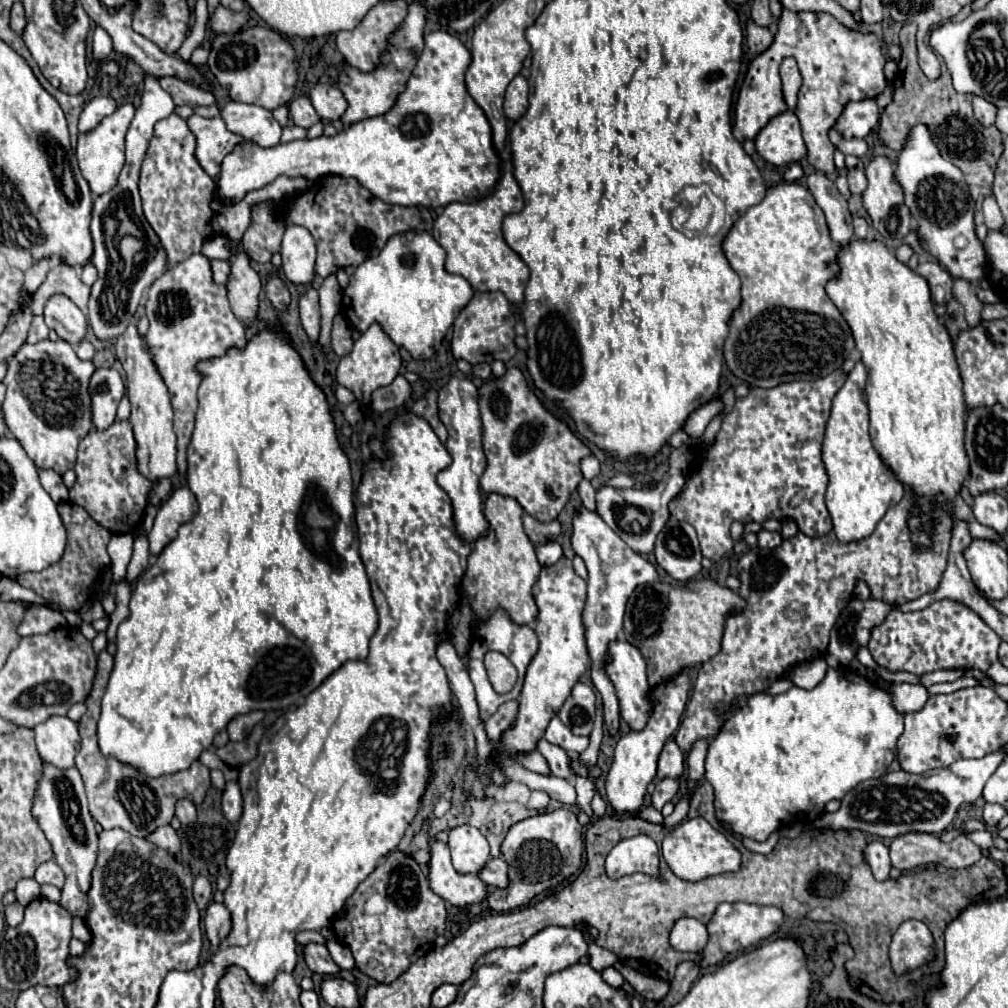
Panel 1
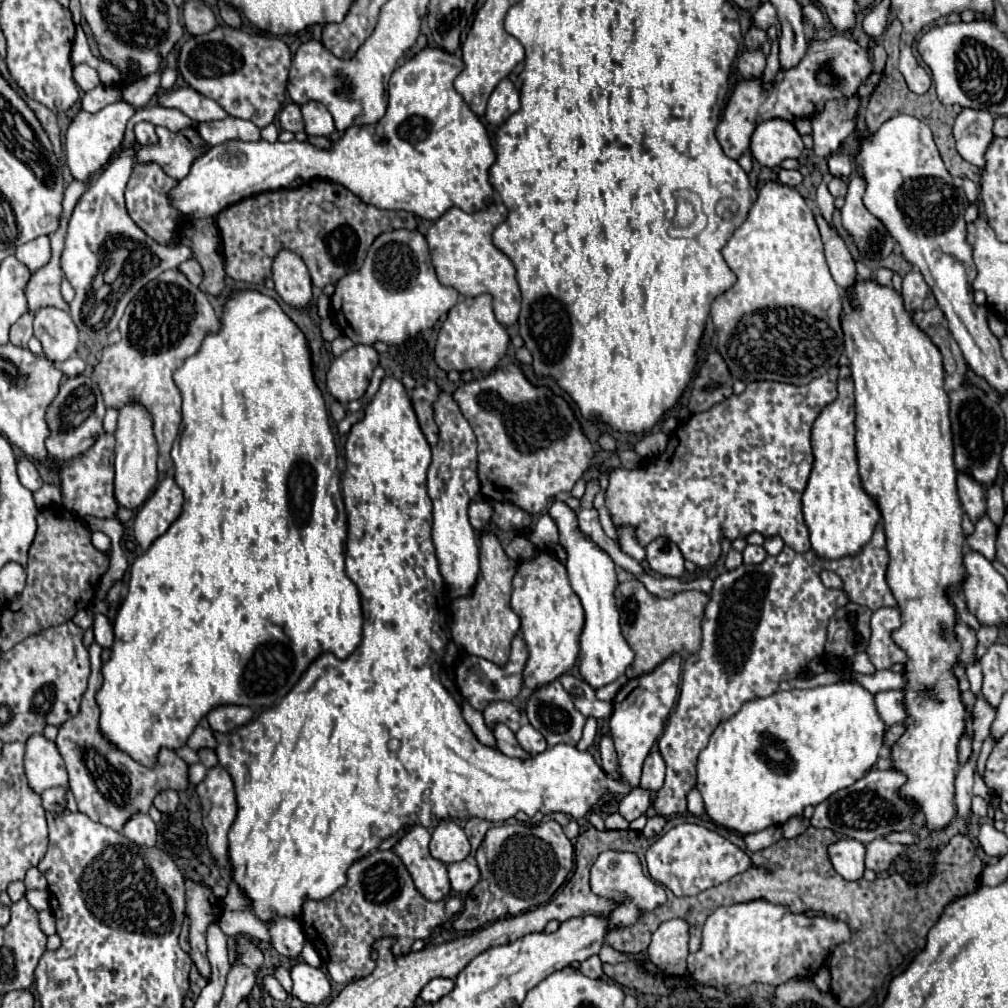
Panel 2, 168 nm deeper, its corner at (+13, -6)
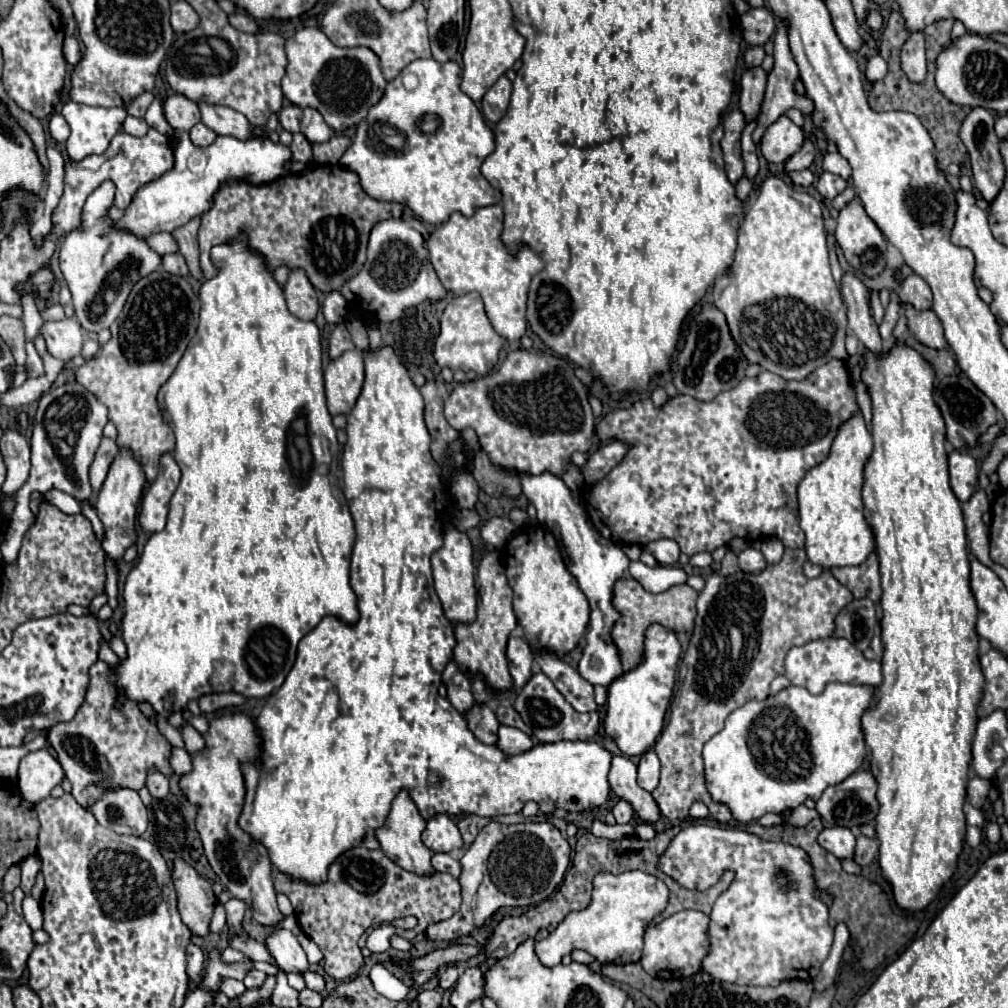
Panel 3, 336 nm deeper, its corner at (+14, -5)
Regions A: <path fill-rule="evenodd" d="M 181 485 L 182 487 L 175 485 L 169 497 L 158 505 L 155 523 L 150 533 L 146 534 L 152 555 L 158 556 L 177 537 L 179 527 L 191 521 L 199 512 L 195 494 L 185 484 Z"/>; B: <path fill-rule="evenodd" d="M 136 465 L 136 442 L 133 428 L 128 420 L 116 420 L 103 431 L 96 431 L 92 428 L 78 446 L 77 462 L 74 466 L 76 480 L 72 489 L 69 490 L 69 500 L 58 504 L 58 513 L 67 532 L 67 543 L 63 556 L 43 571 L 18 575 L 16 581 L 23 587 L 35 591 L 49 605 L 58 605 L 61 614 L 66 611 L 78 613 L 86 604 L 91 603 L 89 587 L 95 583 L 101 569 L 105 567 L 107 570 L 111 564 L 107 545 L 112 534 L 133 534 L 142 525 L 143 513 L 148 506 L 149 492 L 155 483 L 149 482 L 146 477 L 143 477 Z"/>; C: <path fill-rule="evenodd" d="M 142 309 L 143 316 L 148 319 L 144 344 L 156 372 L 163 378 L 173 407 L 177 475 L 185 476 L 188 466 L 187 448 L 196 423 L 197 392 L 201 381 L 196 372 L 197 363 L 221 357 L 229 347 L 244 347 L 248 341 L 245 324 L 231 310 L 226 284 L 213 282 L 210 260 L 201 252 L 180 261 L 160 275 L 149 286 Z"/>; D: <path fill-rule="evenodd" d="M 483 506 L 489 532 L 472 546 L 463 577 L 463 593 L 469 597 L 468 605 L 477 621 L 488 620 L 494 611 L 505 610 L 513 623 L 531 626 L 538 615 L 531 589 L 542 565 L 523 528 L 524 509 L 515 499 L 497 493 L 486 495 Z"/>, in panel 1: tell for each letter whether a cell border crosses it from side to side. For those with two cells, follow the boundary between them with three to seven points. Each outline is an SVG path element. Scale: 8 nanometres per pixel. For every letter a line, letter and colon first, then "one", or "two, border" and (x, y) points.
A: one
B: two, border (69, 500), (79, 504), (112, 533)
C: one
D: one

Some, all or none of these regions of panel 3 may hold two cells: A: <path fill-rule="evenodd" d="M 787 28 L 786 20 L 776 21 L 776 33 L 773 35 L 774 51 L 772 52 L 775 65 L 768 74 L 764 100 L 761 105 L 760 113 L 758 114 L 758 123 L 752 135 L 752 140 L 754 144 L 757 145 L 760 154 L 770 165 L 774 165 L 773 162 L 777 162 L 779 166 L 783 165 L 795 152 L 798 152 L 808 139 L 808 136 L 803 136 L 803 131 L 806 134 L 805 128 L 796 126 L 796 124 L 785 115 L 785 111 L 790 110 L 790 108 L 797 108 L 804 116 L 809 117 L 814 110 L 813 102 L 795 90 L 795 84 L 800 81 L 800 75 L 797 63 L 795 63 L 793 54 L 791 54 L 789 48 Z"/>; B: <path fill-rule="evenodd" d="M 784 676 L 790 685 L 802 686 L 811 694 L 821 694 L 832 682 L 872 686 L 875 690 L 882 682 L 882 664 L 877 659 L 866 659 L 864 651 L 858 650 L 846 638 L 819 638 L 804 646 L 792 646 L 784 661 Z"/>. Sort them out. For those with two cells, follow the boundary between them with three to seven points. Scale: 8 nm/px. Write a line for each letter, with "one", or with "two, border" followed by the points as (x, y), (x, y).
A: two, border (784, 115), (782, 114), (762, 134), (757, 146)
B: one

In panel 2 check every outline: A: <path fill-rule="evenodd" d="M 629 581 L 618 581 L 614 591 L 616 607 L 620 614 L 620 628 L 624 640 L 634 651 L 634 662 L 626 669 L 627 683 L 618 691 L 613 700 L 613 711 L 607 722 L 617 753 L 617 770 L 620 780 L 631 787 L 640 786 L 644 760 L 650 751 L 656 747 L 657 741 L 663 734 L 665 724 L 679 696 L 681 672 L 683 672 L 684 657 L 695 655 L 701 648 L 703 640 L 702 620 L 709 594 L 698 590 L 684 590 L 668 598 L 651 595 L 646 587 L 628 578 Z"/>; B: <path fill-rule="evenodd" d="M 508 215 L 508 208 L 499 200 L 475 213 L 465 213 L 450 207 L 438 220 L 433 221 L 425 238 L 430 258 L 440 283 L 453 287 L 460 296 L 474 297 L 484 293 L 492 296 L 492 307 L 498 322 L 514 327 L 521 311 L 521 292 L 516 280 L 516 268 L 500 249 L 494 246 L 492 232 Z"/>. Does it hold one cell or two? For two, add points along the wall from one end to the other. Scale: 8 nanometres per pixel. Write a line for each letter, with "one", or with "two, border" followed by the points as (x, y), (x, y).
A: two, border (683, 657), (674, 652), (649, 672), (628, 680)
B: one

